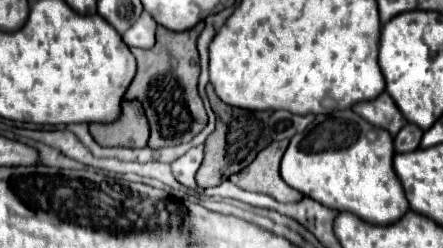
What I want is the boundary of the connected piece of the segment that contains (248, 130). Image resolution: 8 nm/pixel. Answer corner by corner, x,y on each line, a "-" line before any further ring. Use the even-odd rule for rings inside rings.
228,106
224,122
218,118
216,130
206,140
206,156
196,174
198,186
200,188
218,186
224,180
228,180
232,174
244,170
256,158
256,154
272,142
270,130
268,130
268,118
270,118
270,112
250,112
250,110

